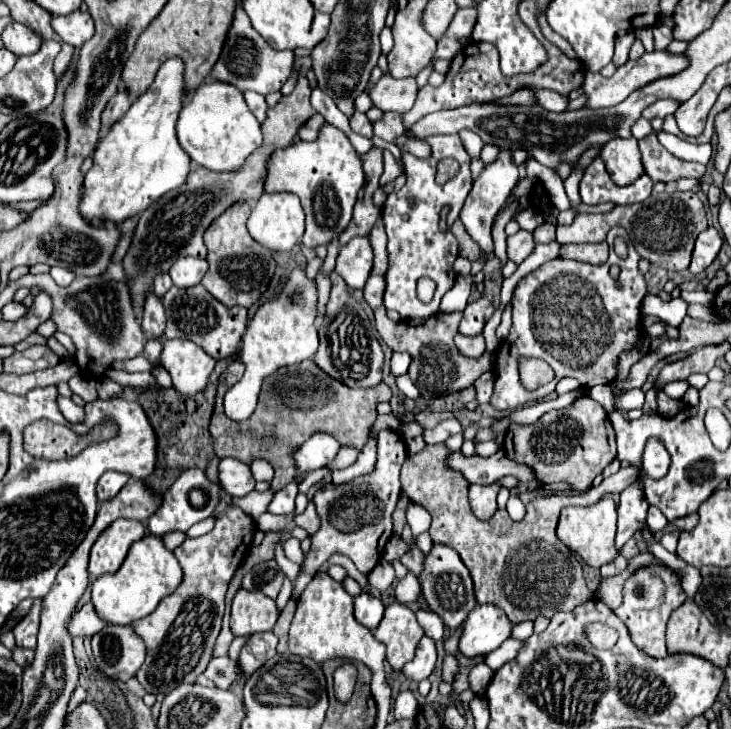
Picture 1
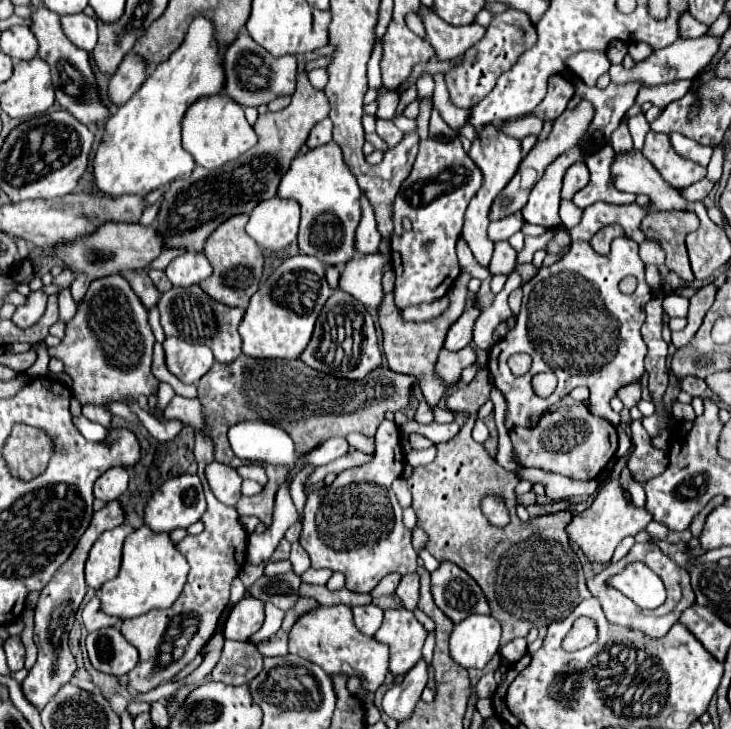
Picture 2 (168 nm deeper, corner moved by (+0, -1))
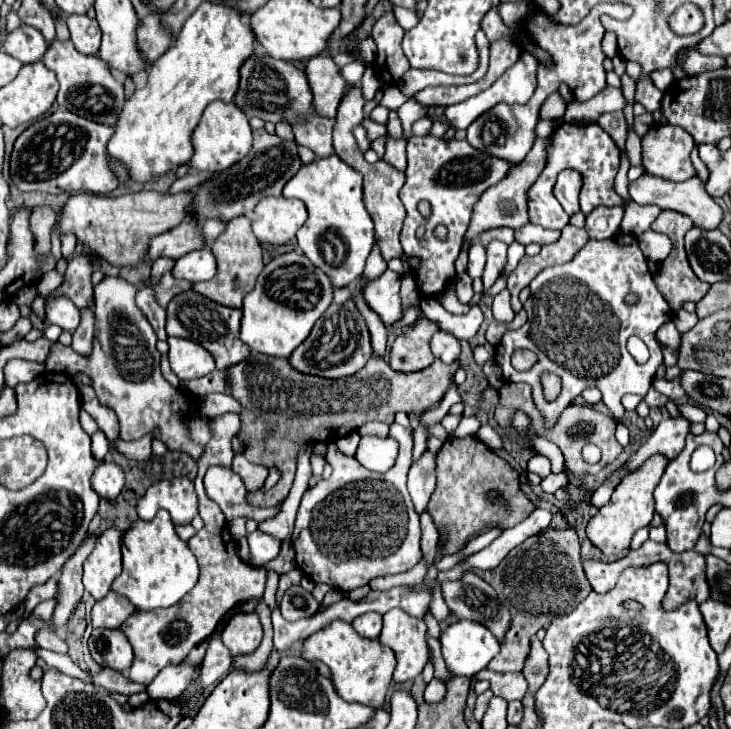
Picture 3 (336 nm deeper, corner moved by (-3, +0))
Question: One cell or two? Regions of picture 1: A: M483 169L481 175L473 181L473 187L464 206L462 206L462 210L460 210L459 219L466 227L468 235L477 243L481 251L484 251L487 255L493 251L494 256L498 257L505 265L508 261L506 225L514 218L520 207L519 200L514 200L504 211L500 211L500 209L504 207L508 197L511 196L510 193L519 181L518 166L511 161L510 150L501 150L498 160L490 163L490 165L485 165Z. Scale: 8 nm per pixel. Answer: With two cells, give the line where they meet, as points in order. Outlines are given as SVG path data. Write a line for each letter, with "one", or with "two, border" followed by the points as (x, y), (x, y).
A: two, border (500, 211), (494, 217), (489, 233), (493, 250)

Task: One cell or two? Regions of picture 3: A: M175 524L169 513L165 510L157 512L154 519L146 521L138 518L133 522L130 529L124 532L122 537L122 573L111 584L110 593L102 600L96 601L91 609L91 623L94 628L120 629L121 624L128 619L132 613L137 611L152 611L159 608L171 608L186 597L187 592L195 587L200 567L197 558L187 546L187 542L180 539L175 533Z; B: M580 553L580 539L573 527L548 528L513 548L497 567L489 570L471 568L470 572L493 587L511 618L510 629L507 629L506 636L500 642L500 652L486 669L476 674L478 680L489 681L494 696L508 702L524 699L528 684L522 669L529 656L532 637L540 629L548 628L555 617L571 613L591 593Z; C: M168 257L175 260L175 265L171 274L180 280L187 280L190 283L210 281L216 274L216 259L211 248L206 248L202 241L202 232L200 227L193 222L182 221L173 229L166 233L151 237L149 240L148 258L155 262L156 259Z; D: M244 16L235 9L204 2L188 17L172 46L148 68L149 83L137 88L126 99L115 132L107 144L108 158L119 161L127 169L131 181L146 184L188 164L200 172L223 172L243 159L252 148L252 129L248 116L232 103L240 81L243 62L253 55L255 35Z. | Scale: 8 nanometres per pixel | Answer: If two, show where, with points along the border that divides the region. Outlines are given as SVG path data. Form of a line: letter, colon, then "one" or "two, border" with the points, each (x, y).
A: two, border (110, 591), (112, 590), (124, 596), (135, 609)
B: two, border (486, 669), (504, 671), (521, 672)
C: two, border (205, 248), (190, 250), (175, 260)
D: two, border (231, 102), (213, 100), (202, 111), (190, 136), (193, 149), (190, 163)

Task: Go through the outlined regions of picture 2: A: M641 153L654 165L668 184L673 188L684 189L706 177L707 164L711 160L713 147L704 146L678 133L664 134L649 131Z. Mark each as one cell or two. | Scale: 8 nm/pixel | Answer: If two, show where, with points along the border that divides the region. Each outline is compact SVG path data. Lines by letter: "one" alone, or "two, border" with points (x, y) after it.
A: two, border (669, 134), (671, 146), (677, 152), (684, 157), (692, 158), (697, 163), (706, 167)

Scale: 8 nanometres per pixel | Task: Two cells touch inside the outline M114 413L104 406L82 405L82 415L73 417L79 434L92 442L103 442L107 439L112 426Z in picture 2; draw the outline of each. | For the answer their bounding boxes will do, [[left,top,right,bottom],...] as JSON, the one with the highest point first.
[[82,405,114,429],[73,415,109,442]]

